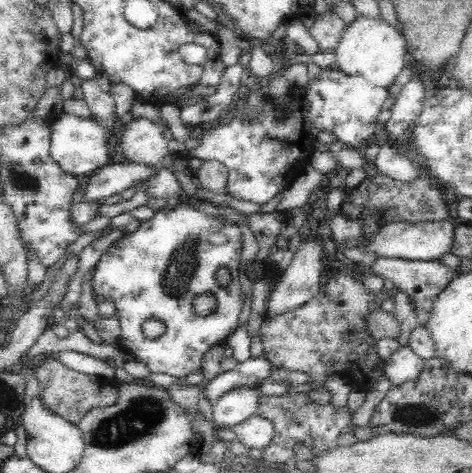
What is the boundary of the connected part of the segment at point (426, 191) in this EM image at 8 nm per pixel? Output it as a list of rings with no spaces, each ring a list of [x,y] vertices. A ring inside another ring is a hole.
[[[421,164],[421,174],[413,184],[395,182],[383,174],[375,178],[365,178],[357,188],[349,190],[349,194],[342,200],[340,212],[349,220],[361,220],[365,224],[363,232],[373,236],[381,227],[389,223],[425,223],[427,220],[441,222],[449,218],[449,206],[443,200],[443,184],[433,174],[427,174],[425,164]]]

